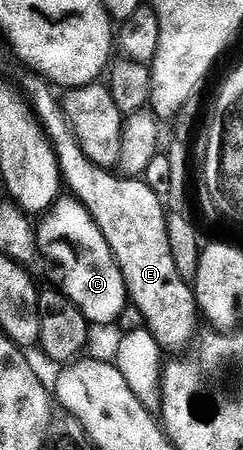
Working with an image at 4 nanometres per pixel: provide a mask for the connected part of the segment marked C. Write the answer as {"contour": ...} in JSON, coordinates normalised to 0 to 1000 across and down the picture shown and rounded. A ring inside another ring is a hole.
{"contour":[[[300,436],[243,438],[152,500],[160,558],[247,587],[263,636],[255,649],[395,724],[407,711],[473,722],[527,676],[519,631],[494,584],[440,531],[383,491],[358,462]]]}

